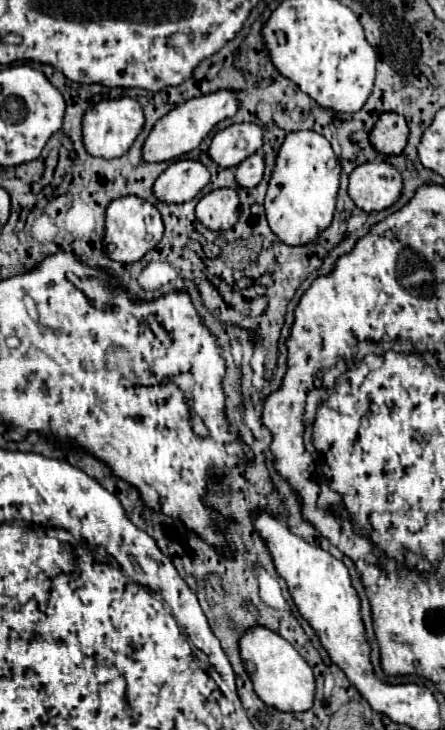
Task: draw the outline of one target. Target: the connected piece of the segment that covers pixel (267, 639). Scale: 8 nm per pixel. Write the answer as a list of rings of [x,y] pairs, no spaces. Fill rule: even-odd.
[[[252,626],[240,636],[240,658],[244,668],[254,684],[254,692],[260,696],[262,702],[274,706],[282,712],[304,712],[312,708],[314,702],[314,674],[306,660],[296,652],[296,648],[286,642],[278,632]]]

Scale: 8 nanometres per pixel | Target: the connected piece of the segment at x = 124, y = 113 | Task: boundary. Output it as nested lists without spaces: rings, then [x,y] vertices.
[[[128,96],[116,100],[100,100],[84,114],[84,122],[82,122],[84,146],[92,156],[102,156],[102,158],[124,156],[132,146],[132,142],[136,140],[136,136],[140,134],[142,126],[144,126],[144,112],[138,100]]]

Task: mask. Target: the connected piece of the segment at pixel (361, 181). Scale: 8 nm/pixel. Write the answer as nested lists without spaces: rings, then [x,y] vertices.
[[[382,160],[364,162],[350,172],[348,194],[364,212],[378,212],[392,206],[402,192],[402,176]]]

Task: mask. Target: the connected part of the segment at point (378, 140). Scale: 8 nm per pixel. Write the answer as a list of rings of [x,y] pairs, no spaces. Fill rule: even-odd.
[[[396,112],[380,114],[378,122],[374,124],[374,128],[370,132],[372,148],[380,154],[392,156],[392,154],[400,154],[404,150],[406,142],[408,142],[406,120]]]

